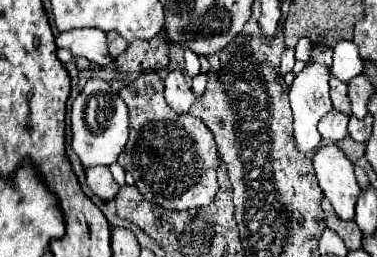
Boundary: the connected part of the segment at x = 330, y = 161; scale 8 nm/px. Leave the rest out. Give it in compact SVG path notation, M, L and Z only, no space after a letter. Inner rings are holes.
M327 144L313 156L313 166L319 186L325 192L329 204L335 208L337 216L343 222L353 220L355 202L361 194L361 188L357 184L349 158L335 144Z

